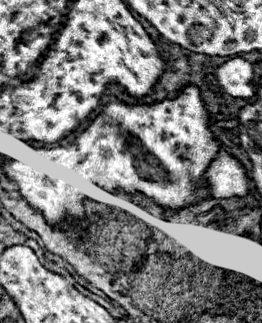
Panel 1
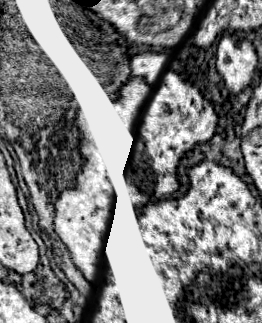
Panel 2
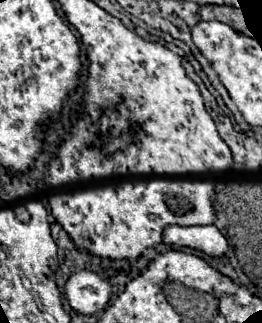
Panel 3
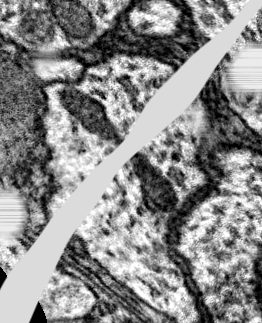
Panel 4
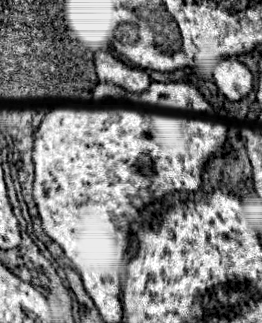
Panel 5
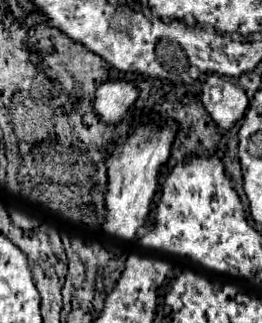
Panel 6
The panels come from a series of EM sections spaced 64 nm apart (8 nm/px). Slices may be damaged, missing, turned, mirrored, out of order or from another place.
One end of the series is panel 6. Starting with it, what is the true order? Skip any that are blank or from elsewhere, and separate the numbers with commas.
6, 1, 2, 4, 5, 3

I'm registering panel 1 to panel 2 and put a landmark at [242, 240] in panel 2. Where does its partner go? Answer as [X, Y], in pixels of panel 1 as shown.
[79, 15]

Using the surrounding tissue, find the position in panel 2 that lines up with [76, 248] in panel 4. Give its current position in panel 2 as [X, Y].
[43, 213]

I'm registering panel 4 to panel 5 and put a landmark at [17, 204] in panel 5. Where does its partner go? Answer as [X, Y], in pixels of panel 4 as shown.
[73, 271]

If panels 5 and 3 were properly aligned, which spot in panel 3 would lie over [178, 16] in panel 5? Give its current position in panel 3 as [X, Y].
[166, 310]

